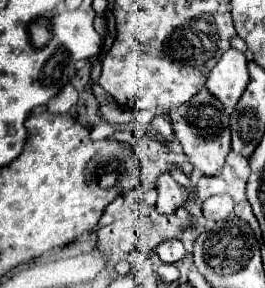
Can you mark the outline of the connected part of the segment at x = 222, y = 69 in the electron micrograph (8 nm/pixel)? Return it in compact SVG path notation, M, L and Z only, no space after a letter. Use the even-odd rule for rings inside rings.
M228 49L220 63L210 71L206 89L218 97L224 107L234 107L238 99L242 97L246 85L248 85L248 67L244 53L236 49Z

